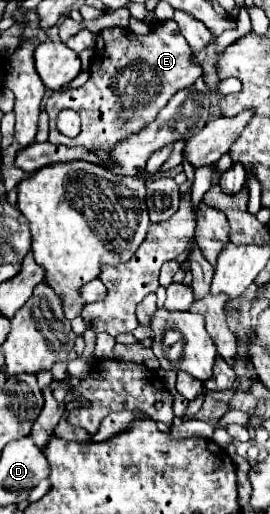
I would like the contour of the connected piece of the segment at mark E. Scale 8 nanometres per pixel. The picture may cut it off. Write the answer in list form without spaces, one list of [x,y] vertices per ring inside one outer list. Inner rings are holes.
[[[163,21],[155,23],[155,31],[151,35],[131,35],[127,29],[105,29],[97,35],[95,43],[95,55],[93,55],[93,67],[89,69],[89,79],[85,85],[71,89],[71,91],[55,91],[51,99],[47,101],[47,113],[51,117],[51,133],[49,141],[55,145],[67,145],[67,147],[87,147],[99,151],[103,157],[107,155],[107,149],[115,145],[115,141],[121,141],[123,137],[137,133],[143,125],[151,123],[157,113],[167,105],[167,101],[181,89],[191,87],[199,77],[201,77],[201,67],[193,65],[191,59],[191,49],[181,35],[179,27],[175,21]],[[63,109],[73,109],[81,117],[81,133],[75,139],[65,137],[57,129],[57,115]]]

